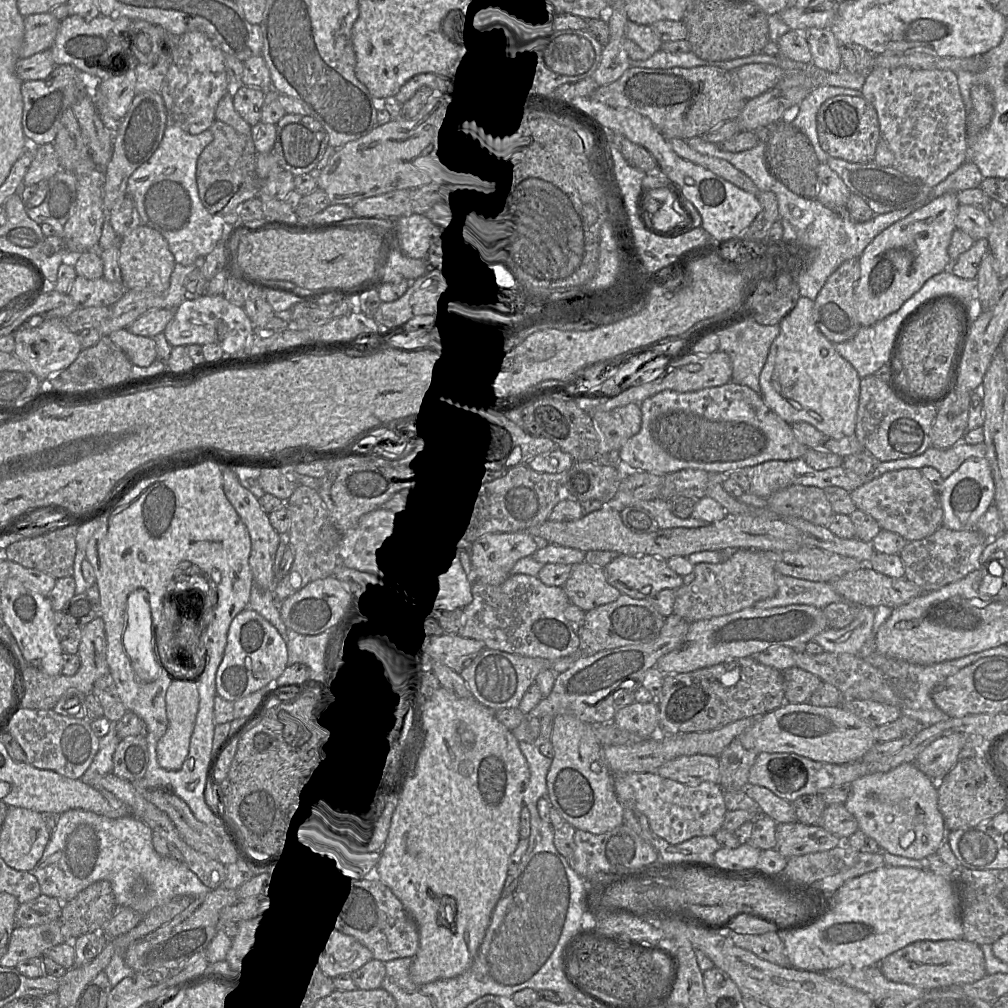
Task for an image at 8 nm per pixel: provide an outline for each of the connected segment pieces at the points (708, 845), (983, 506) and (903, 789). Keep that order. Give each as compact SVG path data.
M713 836L693 837L677 845L659 837L654 840L654 848L660 860L668 866L714 863L715 852L721 847Z
M986 457L970 458L949 477L944 479L940 491L943 509L942 524L954 531L975 529L976 523L994 503L995 484Z
M914 762L902 763L887 772L860 777L851 784L846 809L856 818L858 827L874 839L880 848L893 855L921 860L934 854L947 840L947 827L938 806L937 782L925 775Z

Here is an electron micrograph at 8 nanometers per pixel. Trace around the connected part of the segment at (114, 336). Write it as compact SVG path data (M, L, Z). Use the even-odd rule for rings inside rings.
M127 328L112 332L109 336L110 339L126 353L133 365L147 367L157 359L156 343L151 337L135 335Z

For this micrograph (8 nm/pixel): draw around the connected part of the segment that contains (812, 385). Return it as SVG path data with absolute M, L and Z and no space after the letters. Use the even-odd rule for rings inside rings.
M800 296L795 307L779 323L780 333L772 342L760 373L761 396L767 406L789 424L807 422L835 439L853 436L861 377L818 329L813 308L813 300Z

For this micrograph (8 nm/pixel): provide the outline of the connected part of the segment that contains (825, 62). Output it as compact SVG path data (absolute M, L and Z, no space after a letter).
M810 27L800 32L808 43L813 66L830 73L842 69L838 42L830 29Z

